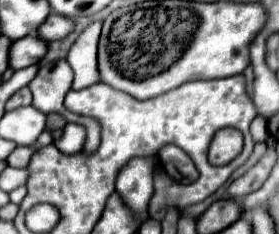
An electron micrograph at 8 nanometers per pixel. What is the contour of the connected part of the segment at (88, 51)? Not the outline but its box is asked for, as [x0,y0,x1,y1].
[67,21,101,89]

